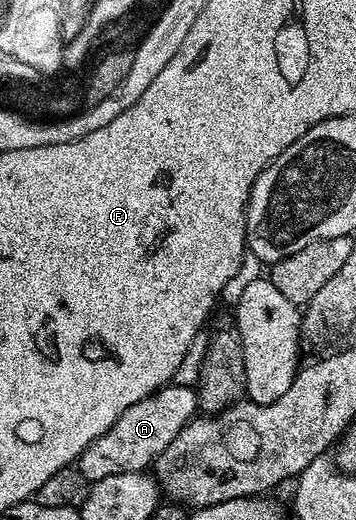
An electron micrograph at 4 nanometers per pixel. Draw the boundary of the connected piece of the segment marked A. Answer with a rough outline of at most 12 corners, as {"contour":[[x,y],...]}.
{"contour":[[161,387],[87,445],[90,484],[144,472],[198,414],[193,387]]}

